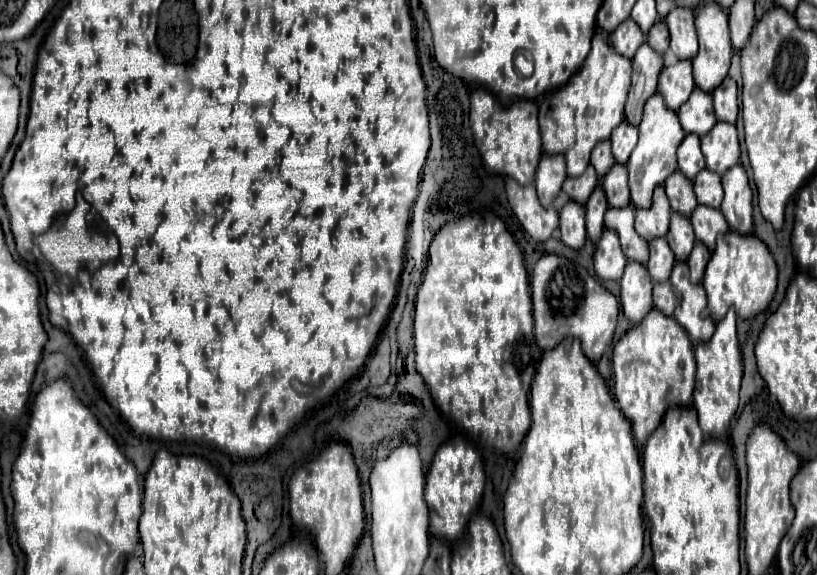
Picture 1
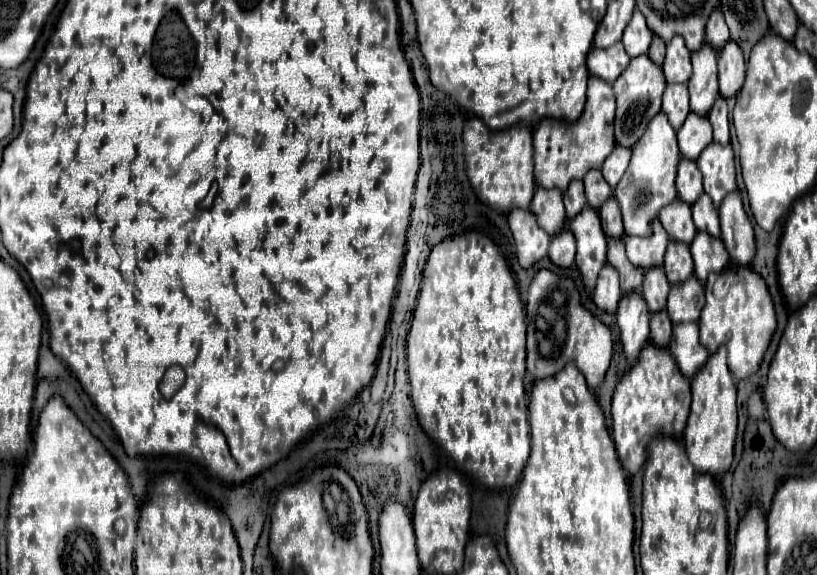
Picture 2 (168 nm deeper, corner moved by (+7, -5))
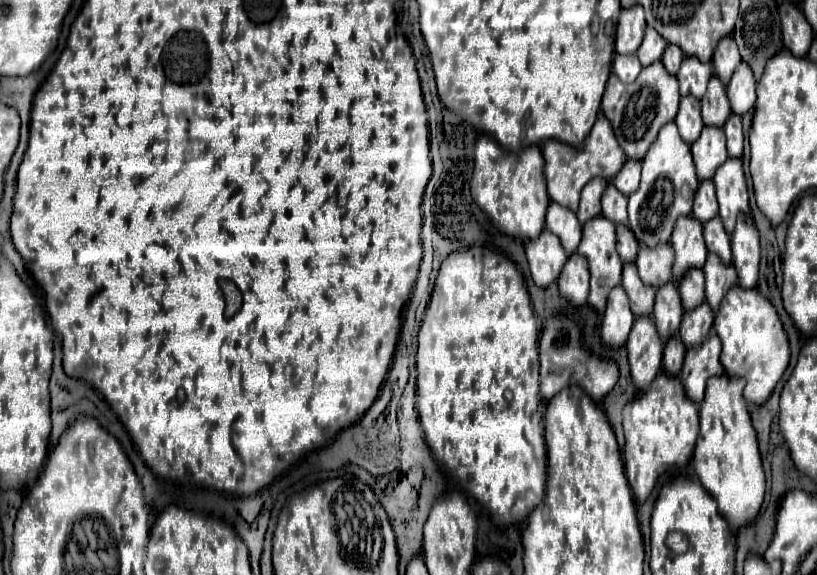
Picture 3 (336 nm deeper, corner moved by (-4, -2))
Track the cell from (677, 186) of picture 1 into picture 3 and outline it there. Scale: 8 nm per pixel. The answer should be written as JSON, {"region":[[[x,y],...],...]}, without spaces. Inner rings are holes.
{"region":[[[680,216],[672,238],[674,246],[674,280],[678,280],[688,268],[702,268],[706,262],[706,242],[702,236],[702,222],[694,216]]]}

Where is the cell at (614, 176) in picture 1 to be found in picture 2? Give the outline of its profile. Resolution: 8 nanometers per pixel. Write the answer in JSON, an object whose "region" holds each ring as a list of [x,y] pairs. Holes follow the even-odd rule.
{"region":[[[609,199],[599,209],[599,217],[601,217],[601,227],[603,227],[607,237],[611,237],[611,239],[623,239],[625,237],[621,213],[619,213],[619,203],[615,199]]]}

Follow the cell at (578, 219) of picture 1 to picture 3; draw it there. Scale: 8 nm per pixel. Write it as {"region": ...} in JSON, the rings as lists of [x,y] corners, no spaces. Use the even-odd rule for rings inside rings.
{"region":[[[580,252],[570,254],[558,276],[560,294],[574,306],[584,306],[588,302],[588,280],[590,274],[586,258]]]}

